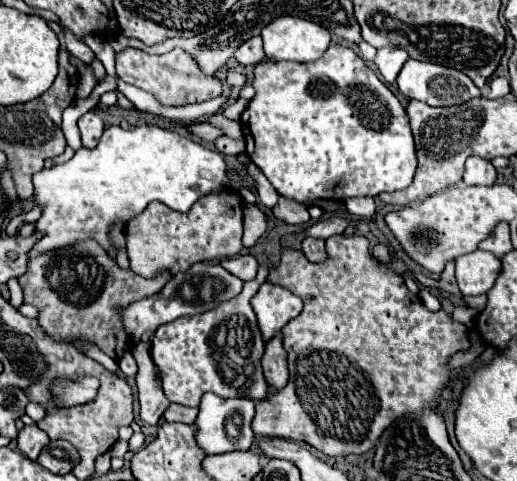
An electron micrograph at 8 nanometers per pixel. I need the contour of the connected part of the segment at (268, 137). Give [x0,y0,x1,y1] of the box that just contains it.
[241,45,417,205]

